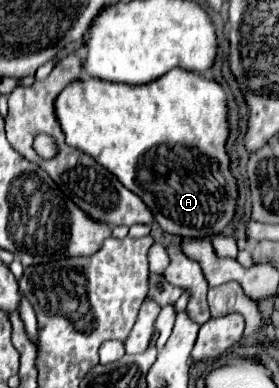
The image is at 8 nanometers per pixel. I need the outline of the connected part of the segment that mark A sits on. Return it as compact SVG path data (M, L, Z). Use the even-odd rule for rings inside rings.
M174 68L162 78L152 80L152 84L142 86L76 80L58 96L56 116L66 134L66 142L88 152L126 188L136 192L164 232L186 238L210 238L212 234L224 232L234 220L238 180L230 172L230 156L226 152L226 140L230 136L228 96L214 80L182 68Z

